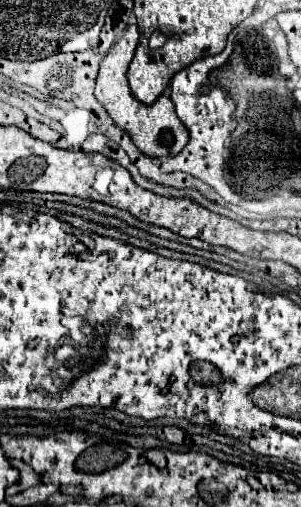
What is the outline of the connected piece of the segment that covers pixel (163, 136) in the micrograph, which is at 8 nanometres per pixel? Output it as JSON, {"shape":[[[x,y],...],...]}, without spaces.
{"shape":[[[128,25],[126,33],[112,45],[112,49],[106,53],[106,57],[100,63],[100,73],[96,79],[96,89],[94,95],[96,99],[106,107],[108,115],[114,119],[114,123],[122,129],[126,129],[134,141],[134,145],[148,157],[156,157],[156,159],[168,159],[178,155],[186,143],[188,143],[188,129],[184,129],[182,121],[178,121],[172,99],[168,95],[160,95],[154,105],[144,105],[140,103],[128,85],[128,65],[134,57],[134,49],[138,45],[138,27],[136,25]]]}

